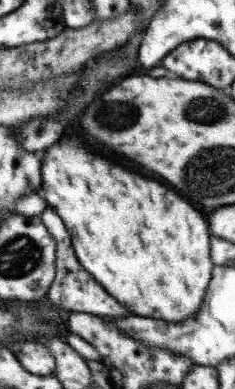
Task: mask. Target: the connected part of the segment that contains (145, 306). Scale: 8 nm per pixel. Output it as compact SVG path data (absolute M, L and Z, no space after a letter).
M75 123L70 125L69 128L70 130L67 128L62 133L62 138L58 142L54 142L41 154L42 182L40 192L46 199L48 206L63 220L66 230L70 233L71 245L74 247L79 263L106 289L106 292L110 296L118 300L119 304L126 306L134 316L162 319L174 324L180 324L190 316L196 316L197 311L201 308L202 301L205 300L206 289L208 289L208 283L210 283L210 277L212 277L214 268L213 260L210 258L210 241L212 237L210 234L212 233L208 232L206 220L200 216L198 210L192 208L192 206L195 206L192 202L188 204L186 200L182 200L180 196L176 196L172 190L164 188L160 182L146 180L144 176L140 176L136 172L130 172L130 170L122 168L120 164L110 162L104 156L96 154L92 148L88 148L82 142L82 138L80 138L78 132L72 132L72 130L76 130Z

